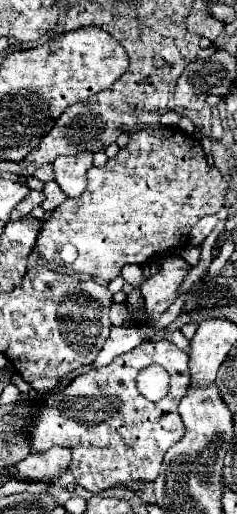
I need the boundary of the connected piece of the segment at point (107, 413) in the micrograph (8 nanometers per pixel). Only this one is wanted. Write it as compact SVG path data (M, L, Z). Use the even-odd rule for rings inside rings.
M164 339L162 341L144 341L142 345L134 347L132 351L114 357L114 361L110 365L106 365L102 369L90 369L88 373L78 375L60 391L52 389L48 393L32 395L36 413L30 417L30 425L26 431L30 449L32 449L32 453L44 453L54 445L70 449L72 451L70 473L74 475L78 485L82 485L86 491L92 491L92 493L98 493L98 491L104 491L104 489L110 489L116 485L124 485L128 481L138 481L138 479L154 481L160 473L164 453L174 443L178 443L184 435L184 425L178 415L178 403L184 397L186 389L188 389L188 355ZM152 363L162 365L172 377L168 395L164 399L160 399L158 403L148 401L136 389L138 373Z

